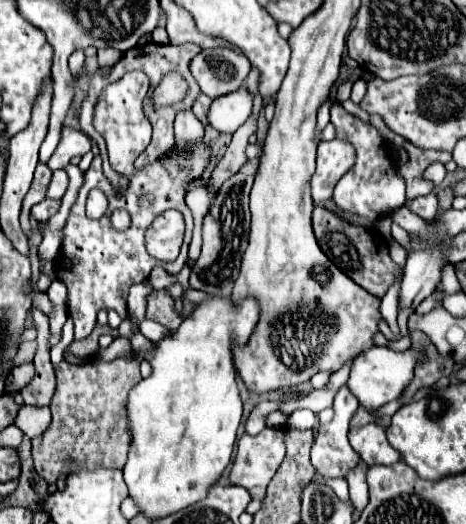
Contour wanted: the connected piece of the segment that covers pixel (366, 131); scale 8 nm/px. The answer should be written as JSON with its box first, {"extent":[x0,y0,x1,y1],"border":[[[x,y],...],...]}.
{"extent":[331,103,405,221],"border":[[[339,103],[331,105],[331,123],[337,129],[337,137],[353,143],[356,151],[356,164],[337,183],[337,189],[333,193],[335,205],[345,213],[353,213],[353,215],[365,217],[369,221],[379,219],[379,215],[387,207],[391,207],[391,209],[403,207],[405,205],[405,181],[399,177],[397,165],[387,155],[387,145],[385,145],[383,137],[379,135],[379,131],[373,125],[365,125],[363,121],[349,115]]]}

